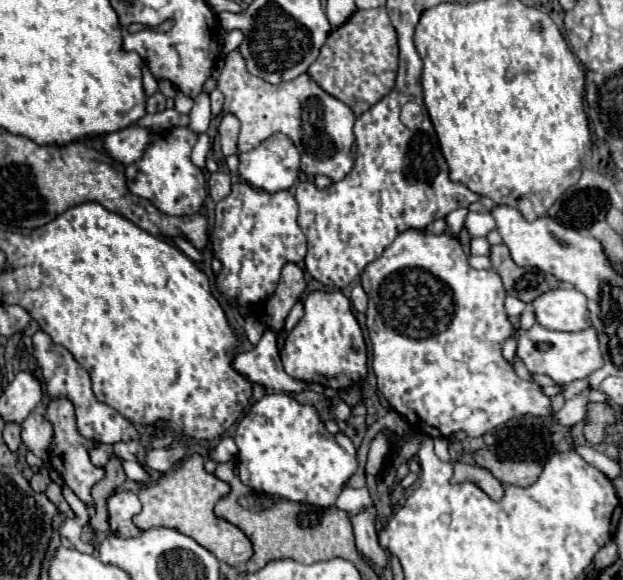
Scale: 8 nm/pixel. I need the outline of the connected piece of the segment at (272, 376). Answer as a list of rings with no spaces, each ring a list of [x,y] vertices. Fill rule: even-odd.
[[[267,329],[261,337],[261,343],[247,353],[237,353],[233,357],[233,369],[247,377],[251,383],[259,383],[265,389],[273,389],[277,393],[297,393],[307,389],[307,383],[293,379],[285,373],[275,331]]]

